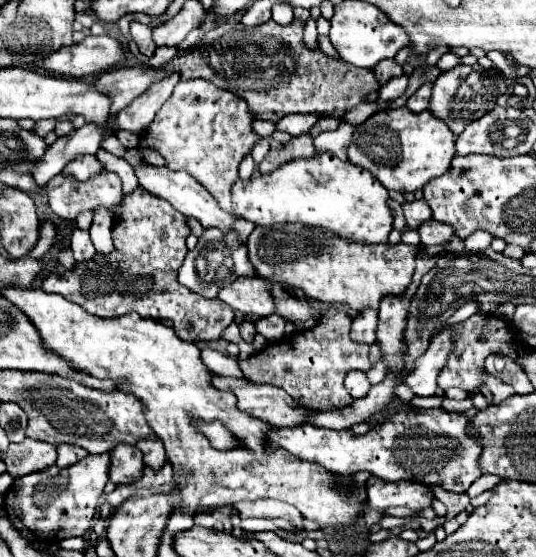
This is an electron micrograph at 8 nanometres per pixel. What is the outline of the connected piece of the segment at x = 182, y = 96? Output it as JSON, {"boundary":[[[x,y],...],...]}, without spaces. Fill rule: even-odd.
{"boundary":[[[203,79],[181,81],[169,101],[157,111],[145,143],[165,157],[169,169],[191,173],[205,189],[209,189],[221,209],[233,213],[231,187],[239,179],[237,167],[243,155],[249,153],[259,139],[251,133],[251,121],[253,115],[247,109],[247,103],[233,93]]]}

